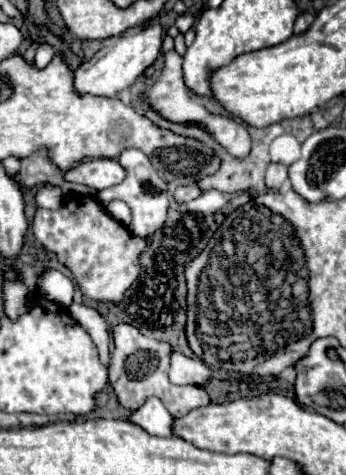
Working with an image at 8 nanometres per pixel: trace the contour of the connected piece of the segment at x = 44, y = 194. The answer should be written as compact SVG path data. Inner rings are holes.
M42 185L36 191L36 207L46 207L46 209L58 209L64 201L64 193L60 187L52 185Z

